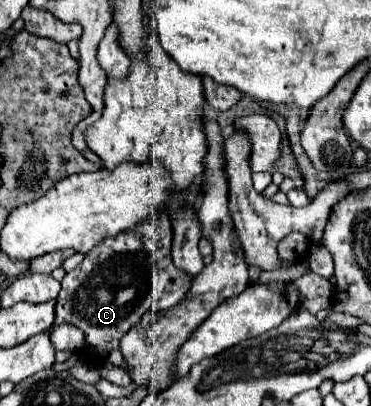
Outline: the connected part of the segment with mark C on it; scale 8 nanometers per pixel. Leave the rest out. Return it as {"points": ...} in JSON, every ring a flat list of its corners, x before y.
{"points":[[157,215,133,231,109,237,93,247,81,265,63,277,55,303,55,323,47,331,53,331,63,323,75,325,85,333,89,349,87,361,111,363,127,371,119,339,135,327,147,311,165,309,165,299,171,299,167,295,173,295,177,303,177,299,181,301,191,287,191,277,171,263,171,237,169,217]]}

